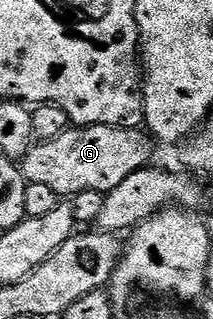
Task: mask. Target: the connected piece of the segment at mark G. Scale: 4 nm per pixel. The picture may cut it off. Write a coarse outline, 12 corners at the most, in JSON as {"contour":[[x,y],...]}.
{"contour":[[72,126],[20,161],[60,198],[147,167],[149,131]]}

